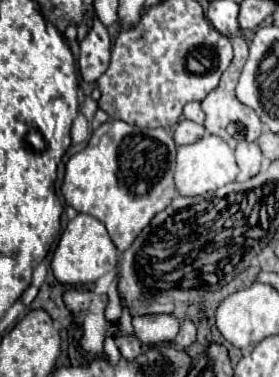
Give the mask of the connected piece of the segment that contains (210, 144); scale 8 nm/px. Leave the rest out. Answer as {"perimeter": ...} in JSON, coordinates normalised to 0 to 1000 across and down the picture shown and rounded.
{"perimeter":[[[731,355],[710,377],[638,393],[624,477],[652,520],[717,520],[738,509],[767,509],[810,493],[817,483],[839,483],[846,462],[853,462],[853,440],[839,424],[839,398],[789,361]]]}

